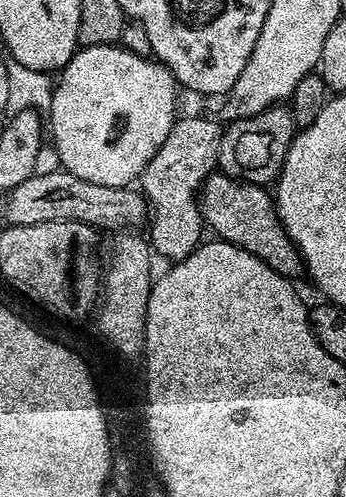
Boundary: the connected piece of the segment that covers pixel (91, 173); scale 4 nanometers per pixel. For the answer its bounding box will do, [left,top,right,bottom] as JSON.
[48,45,176,186]

